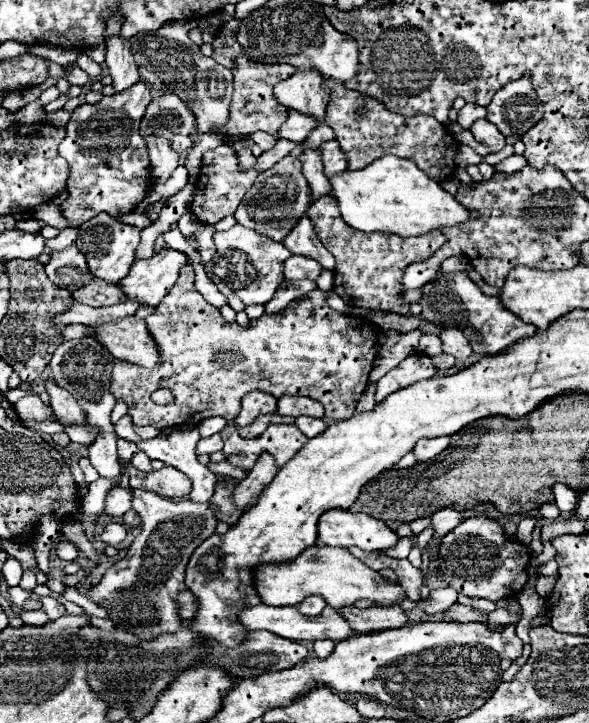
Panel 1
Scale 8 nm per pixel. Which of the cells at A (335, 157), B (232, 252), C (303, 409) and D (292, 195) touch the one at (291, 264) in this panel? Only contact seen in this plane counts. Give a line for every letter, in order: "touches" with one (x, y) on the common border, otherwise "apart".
A: apart
B: touches (283, 268)
C: apart
D: apart

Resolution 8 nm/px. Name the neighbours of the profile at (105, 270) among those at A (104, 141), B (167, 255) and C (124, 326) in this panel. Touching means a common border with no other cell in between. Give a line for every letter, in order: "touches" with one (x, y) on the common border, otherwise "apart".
A: touches (96, 215)
B: touches (128, 271)
C: apart

